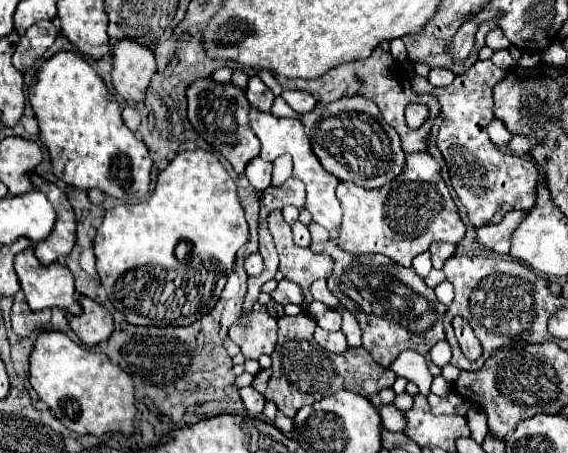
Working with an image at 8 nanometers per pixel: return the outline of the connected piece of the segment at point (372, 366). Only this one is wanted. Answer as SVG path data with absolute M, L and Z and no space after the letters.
M304 313L292 317L292 361L282 361L280 349L276 347L272 353L272 367L260 371L252 383L252 387L262 393L264 399L274 401L284 415L294 417L300 407L312 405L340 389L372 399L380 389L392 387L396 375L390 369L380 367L364 347L348 349L344 355L330 355L314 341L314 327L314 319Z

